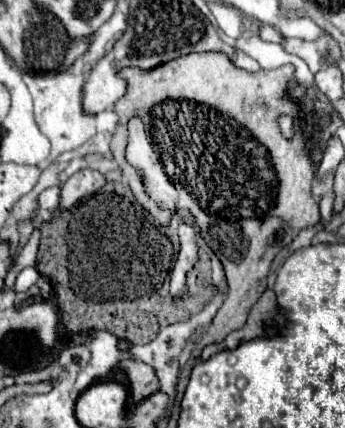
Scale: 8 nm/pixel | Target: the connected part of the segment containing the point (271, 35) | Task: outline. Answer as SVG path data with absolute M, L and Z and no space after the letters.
M260 25L258 35L260 35L262 41L270 41L270 43L274 43L274 41L282 41L282 35L280 35L274 27L270 27L270 25Z

